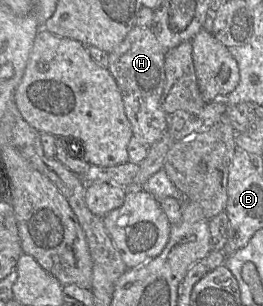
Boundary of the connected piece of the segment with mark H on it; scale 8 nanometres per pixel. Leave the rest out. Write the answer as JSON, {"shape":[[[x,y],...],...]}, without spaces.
{"shape":[[[134,26],[108,55],[108,69],[121,92],[125,114],[133,136],[151,146],[167,132],[168,114],[161,107],[165,86],[165,50],[150,27]]]}

